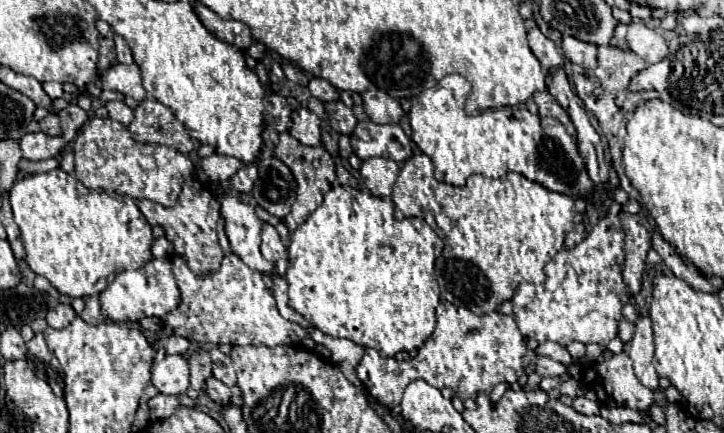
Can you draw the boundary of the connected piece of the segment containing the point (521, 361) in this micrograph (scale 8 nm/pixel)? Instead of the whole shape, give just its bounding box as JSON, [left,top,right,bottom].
[356,302,566,408]

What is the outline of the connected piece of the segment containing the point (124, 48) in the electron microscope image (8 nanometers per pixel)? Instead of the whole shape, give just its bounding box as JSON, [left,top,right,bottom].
[114,34,132,64]

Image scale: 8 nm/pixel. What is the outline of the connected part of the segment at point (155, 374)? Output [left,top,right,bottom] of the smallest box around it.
[152,356,190,394]

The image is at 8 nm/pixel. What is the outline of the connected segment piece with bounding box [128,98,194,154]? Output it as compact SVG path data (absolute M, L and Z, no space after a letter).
M146 98L138 104L138 108L134 110L134 120L130 122L128 130L140 142L172 146L182 154L188 154L190 150L194 150L194 140L190 138L184 124L178 122L174 112L170 114L168 106L152 98Z

